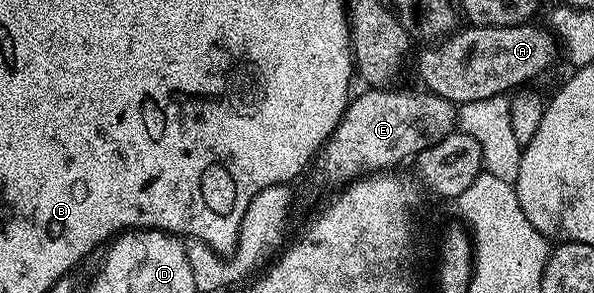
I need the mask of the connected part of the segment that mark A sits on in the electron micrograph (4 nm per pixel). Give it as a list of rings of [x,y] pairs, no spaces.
[[[528,23],[525,25],[510,25],[509,27],[497,27],[496,25],[480,25],[478,27],[466,27],[467,29],[460,28],[458,31],[442,38],[442,40],[440,40],[438,43],[432,44],[430,47],[423,47],[423,50],[421,50],[419,53],[419,77],[421,80],[423,80],[422,88],[424,90],[426,90],[426,92],[428,92],[428,93],[436,93],[436,95],[438,95],[438,97],[440,97],[441,99],[445,99],[446,101],[451,102],[451,104],[456,106],[456,107],[458,107],[460,105],[464,105],[465,103],[473,103],[477,99],[489,99],[490,97],[501,97],[501,96],[510,94],[510,92],[509,92],[510,89],[516,88],[515,90],[518,90],[520,87],[523,87],[523,86],[518,87],[518,85],[523,85],[526,83],[526,81],[531,81],[534,79],[534,77],[541,76],[542,73],[546,71],[546,69],[553,68],[555,65],[555,60],[557,60],[558,57],[561,57],[560,42],[558,40],[556,40],[556,38],[554,36],[552,36],[552,34],[550,32],[548,32],[548,30],[546,28],[542,27],[542,29],[541,29],[539,26],[537,26],[535,24],[536,23]]]

